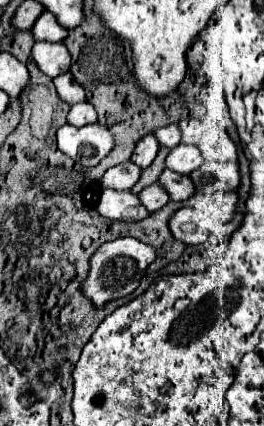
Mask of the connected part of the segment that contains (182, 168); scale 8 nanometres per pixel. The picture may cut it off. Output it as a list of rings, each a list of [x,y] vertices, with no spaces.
[[[178,145],[170,151],[170,155],[166,159],[166,167],[176,173],[182,173],[182,175],[190,175],[202,163],[204,163],[204,157],[198,151],[198,147],[194,147],[194,145]]]

